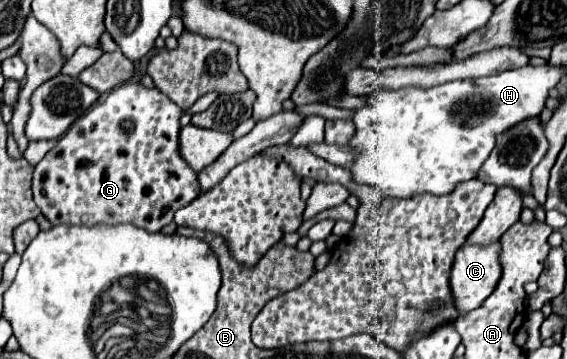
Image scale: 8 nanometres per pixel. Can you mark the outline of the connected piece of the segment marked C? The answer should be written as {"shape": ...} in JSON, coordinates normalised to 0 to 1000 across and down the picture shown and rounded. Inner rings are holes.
{"shape":[[[880,671],[859,688],[817,682],[813,699],[802,710],[802,733],[795,749],[795,816],[802,822],[802,850],[813,872],[841,861],[869,811],[873,788],[880,788],[884,733],[880,733]]]}

